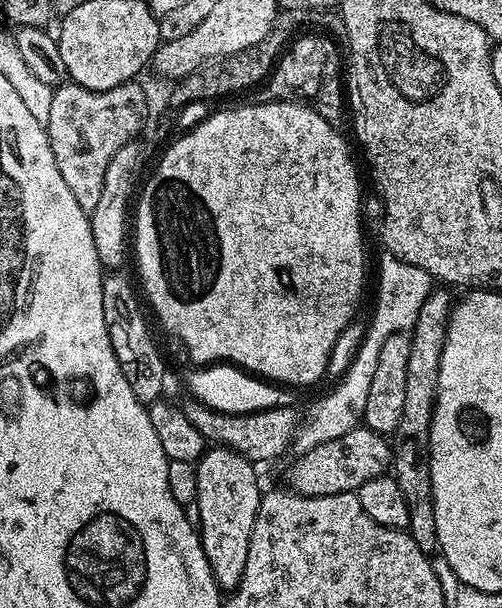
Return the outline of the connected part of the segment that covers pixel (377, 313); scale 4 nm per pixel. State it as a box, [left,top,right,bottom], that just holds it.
[293,253,433,455]

